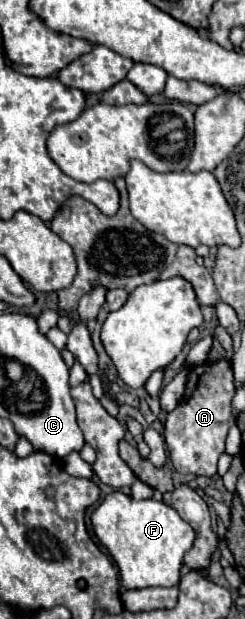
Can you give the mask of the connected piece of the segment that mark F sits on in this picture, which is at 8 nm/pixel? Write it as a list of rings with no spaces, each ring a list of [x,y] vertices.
[[[113,491],[91,513],[91,525],[99,543],[107,547],[117,563],[125,589],[173,587],[179,583],[183,555],[193,547],[195,531],[173,507],[155,499],[135,501],[121,491]]]

